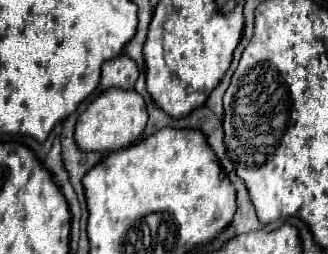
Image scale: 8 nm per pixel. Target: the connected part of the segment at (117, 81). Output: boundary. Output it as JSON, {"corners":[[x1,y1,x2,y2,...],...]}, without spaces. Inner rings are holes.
{"corners":[[119,55,119,57,103,63,101,87,103,89,109,89,109,87,133,89,137,77,139,77,139,69,137,69,135,61,131,61,131,57,127,57,127,55]]}

